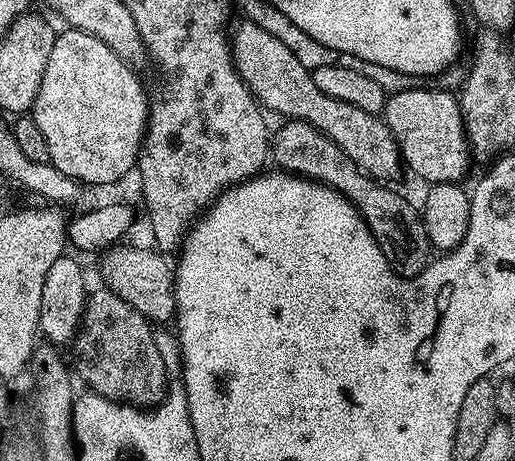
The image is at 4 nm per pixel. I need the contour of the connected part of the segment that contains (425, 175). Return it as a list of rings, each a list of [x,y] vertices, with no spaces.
[[[404,90],[398,94],[389,94],[385,100],[383,117],[387,128],[397,141],[397,147],[401,153],[401,161],[413,174],[418,174],[425,184],[434,182],[460,183],[461,177],[469,170],[469,158],[471,159],[471,147],[469,139],[465,136],[465,125],[461,119],[461,104],[456,93],[448,94],[445,90]]]

